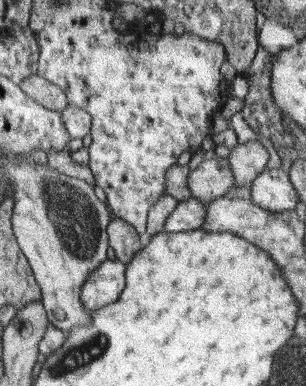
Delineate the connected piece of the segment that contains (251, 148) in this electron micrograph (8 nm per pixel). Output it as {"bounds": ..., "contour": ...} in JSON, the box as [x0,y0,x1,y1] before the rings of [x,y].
{"bounds":[227,141,270,187],"contour":[[[247,141],[236,144],[230,149],[227,160],[230,162],[230,170],[234,174],[234,187],[252,186],[254,179],[266,170],[270,159],[266,147],[258,141]]]}

